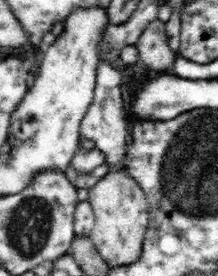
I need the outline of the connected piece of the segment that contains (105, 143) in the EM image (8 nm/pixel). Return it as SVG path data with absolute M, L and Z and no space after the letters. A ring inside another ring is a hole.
M99 61L95 83L93 102L86 110L79 125L80 137L94 141L94 147L104 152L106 162L100 173L114 171L124 168L121 159L125 157L127 150L126 135L130 133L130 123L122 111L122 73L120 69L114 68L108 61Z

